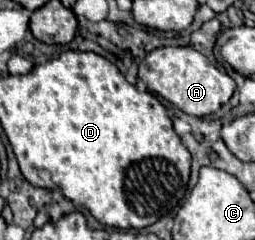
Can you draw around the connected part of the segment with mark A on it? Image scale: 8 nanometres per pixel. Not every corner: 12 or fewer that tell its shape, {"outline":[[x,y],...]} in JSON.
{"outline":[[191,47],[139,63],[147,91],[195,117],[219,111],[235,81]]}

